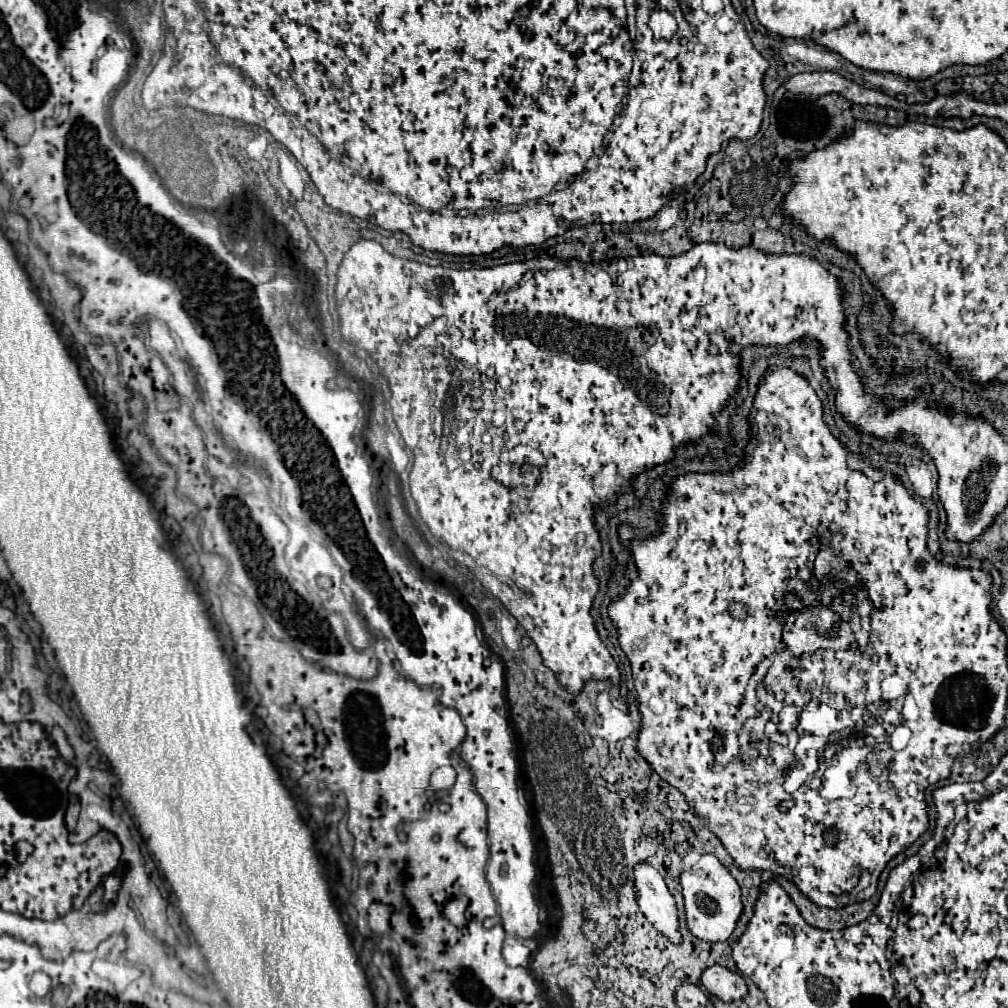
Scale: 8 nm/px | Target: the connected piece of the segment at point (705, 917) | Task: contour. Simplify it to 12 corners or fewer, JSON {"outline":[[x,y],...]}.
{"outline":[[714,854],[682,872],[686,924],[726,942],[744,910]]}

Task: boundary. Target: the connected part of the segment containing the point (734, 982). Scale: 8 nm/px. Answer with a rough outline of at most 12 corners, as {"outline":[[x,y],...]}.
{"outline":[[724,966],[706,968],[702,984],[724,1002],[748,996],[746,980]]}

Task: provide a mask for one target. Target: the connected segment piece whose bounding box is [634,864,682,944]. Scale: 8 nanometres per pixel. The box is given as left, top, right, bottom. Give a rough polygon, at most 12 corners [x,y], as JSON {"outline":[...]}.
{"outline":[[650,864],[634,874],[638,906],[672,944],[682,944],[678,908]]}

